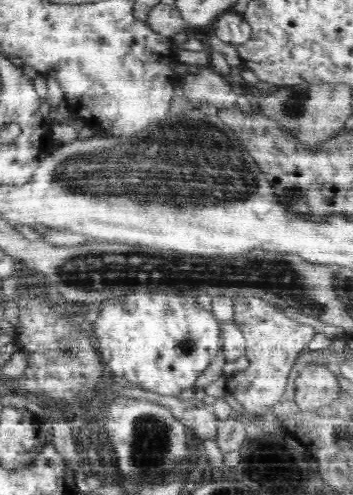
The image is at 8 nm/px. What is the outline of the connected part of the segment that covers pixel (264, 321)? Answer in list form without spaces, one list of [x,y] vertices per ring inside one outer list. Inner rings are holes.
[[[233,298],[234,319],[246,339],[245,355],[249,365],[227,379],[227,392],[234,395],[240,406],[254,415],[264,415],[282,398],[288,382],[288,374],[300,352],[314,338],[311,325],[290,320],[278,306],[263,298]]]

